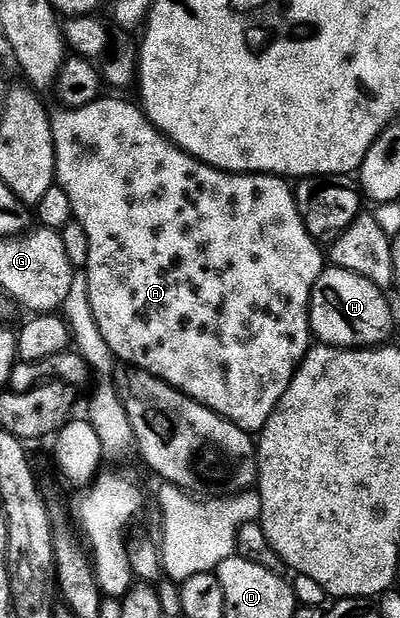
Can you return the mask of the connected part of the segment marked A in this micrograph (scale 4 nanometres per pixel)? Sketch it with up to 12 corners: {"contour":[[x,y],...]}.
{"contour":[[52,116],[115,359],[261,432],[327,267],[276,175]]}

